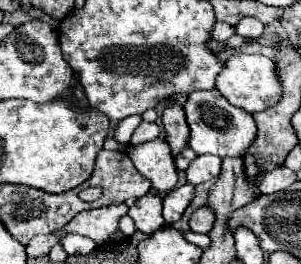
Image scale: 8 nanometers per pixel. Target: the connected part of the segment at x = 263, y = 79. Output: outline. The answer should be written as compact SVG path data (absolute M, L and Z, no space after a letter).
M236 52L226 60L226 68L216 78L216 90L220 90L232 106L238 106L250 114L262 112L282 98L282 84L274 60L268 56L250 56L242 52Z

